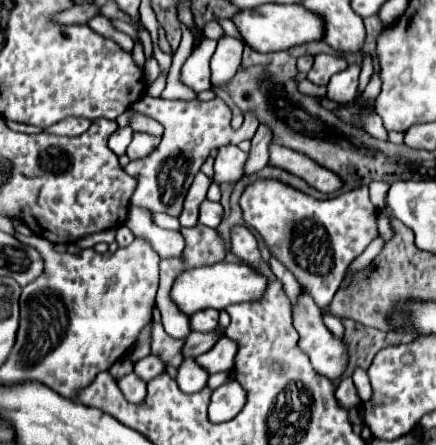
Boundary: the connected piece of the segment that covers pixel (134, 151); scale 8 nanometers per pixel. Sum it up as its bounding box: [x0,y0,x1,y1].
[127,131,161,159]

